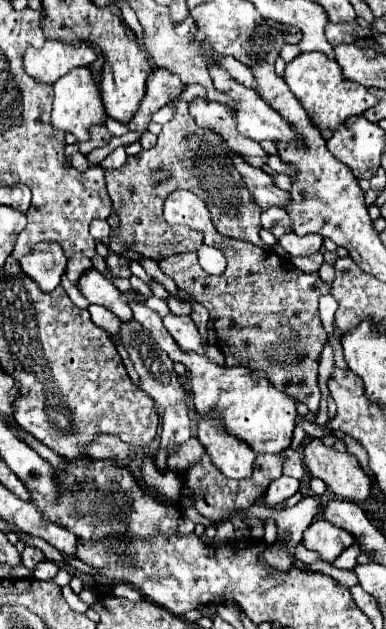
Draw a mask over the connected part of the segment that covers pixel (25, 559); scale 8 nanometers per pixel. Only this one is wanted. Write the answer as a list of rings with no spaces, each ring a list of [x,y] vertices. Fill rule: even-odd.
[[[26,547],[24,551],[22,551],[22,563],[24,563],[24,567],[26,569],[30,569],[30,571],[34,571],[34,567],[44,559],[44,555],[42,555],[42,551],[38,551],[38,549],[34,549],[34,547]]]

